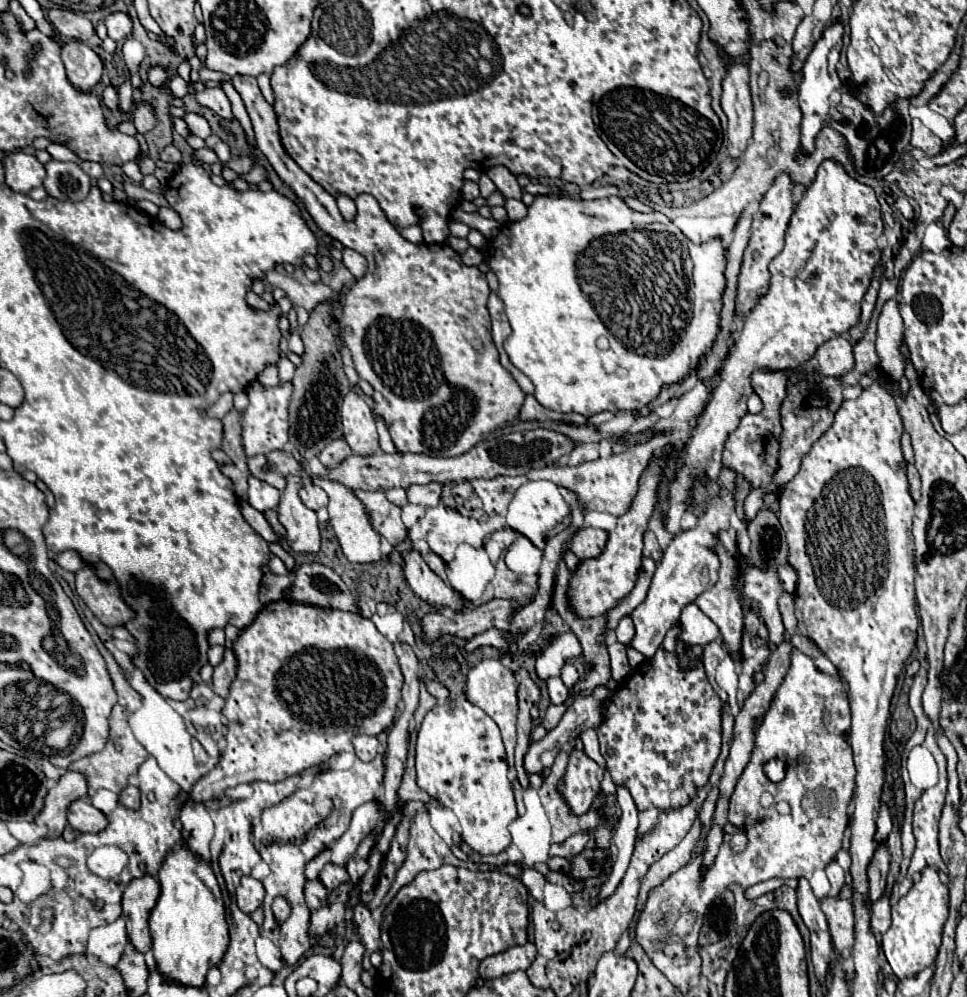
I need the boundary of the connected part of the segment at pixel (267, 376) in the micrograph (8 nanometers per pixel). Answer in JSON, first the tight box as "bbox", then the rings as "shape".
{"bbox":[258,365,279,387],"shape":[[[269,365],[258,377],[259,382],[265,387],[274,387],[279,383],[277,367]]]}

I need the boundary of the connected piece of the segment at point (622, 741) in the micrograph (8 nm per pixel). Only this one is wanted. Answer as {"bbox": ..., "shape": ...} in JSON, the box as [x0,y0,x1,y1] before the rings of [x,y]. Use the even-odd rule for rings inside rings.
{"bbox":[597,649,721,811],"shape":[[[657,649],[653,659],[643,661],[629,679],[617,687],[605,707],[597,733],[601,755],[607,761],[607,771],[615,783],[621,783],[631,791],[637,809],[659,807],[669,811],[689,803],[695,787],[703,787],[709,779],[713,763],[721,751],[721,699],[709,685],[703,663],[683,669],[673,653]]]}

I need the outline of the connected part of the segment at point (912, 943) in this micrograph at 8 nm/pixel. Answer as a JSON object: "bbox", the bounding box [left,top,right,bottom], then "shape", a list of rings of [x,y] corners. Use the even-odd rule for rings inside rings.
{"bbox":[881,867,949,979],"shape":[[[927,867],[921,873],[921,879],[913,883],[907,895],[903,895],[893,907],[893,923],[889,931],[883,935],[881,949],[885,951],[885,957],[893,969],[893,973],[903,979],[903,977],[913,977],[925,967],[933,965],[937,957],[937,949],[941,945],[941,929],[947,921],[947,911],[949,911],[949,891],[947,887],[939,881],[937,869]]]}

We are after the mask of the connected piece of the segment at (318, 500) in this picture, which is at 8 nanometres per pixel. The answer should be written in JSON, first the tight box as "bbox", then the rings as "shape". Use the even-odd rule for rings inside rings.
{"bbox":[299,481,327,511],"shape":[[[303,481],[303,487],[299,491],[299,497],[313,511],[317,511],[317,509],[321,509],[321,507],[327,505],[327,493],[319,485],[315,485],[311,481]]]}

